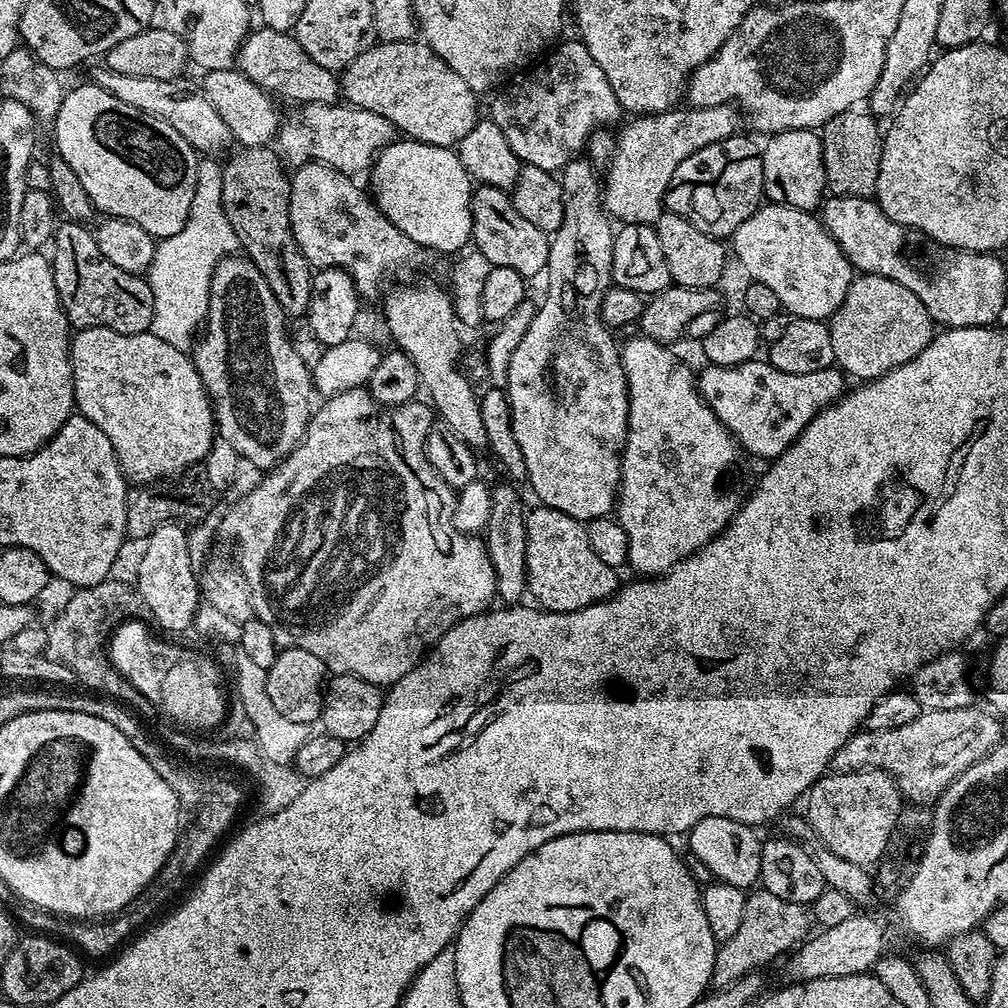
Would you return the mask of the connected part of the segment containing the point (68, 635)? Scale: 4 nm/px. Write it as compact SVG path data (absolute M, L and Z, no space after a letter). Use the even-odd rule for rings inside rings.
M109 578L98 582L94 586L86 586L85 588L75 589L68 600L68 605L57 614L52 620L52 625L47 625L47 636L45 638L44 652L47 657L54 662L61 663L67 669L72 670L75 679L83 685L85 689L91 690L96 694L103 694L105 697L111 698L124 705L125 708L133 713L153 711L152 703L143 696L141 692L128 681L125 676L120 675L113 666L112 661L108 659L108 642L112 638L113 632L119 624L124 624L128 620L138 620L145 615L143 598L140 597L136 588L131 583L123 584L117 578Z

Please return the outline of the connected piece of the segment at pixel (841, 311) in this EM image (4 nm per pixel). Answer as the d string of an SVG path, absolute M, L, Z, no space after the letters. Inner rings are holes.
M860 274L853 279L850 290L846 290L846 298L842 298L842 306L830 317L828 324L830 343L834 345L834 361L841 372L849 377L857 376L857 381L867 382L885 376L890 370L910 362L931 342L934 325L930 314L926 314L926 306L906 286L894 282L885 276Z

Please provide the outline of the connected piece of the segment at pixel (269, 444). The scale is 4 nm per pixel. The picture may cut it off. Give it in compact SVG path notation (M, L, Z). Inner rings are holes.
M233 254L217 262L210 282L208 319L190 355L212 402L219 439L234 446L247 463L249 460L254 467L263 470L275 468L299 446L314 411L309 361L304 361L299 350L292 345L284 323L285 314L274 298L274 290L270 290L270 282L262 278L262 270L258 270L252 260L243 254Z

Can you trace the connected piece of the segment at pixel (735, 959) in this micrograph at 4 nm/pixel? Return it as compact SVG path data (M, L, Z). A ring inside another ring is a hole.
M762 887L749 891L738 931L716 949L711 987L716 990L729 988L738 982L738 978L764 970L771 960L778 959L780 955L783 957L803 944L813 931L812 924L814 925L813 913L805 905L786 902L786 898L778 898L778 894L770 894L770 890Z

